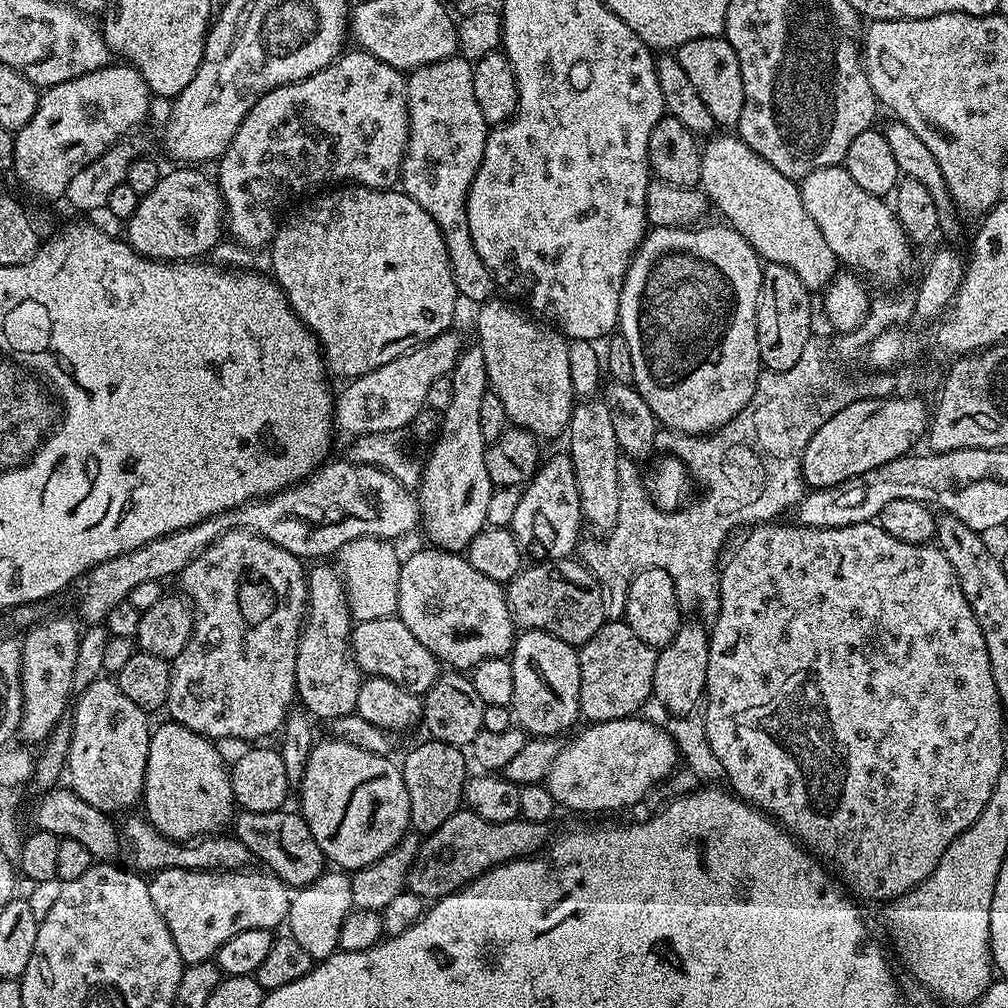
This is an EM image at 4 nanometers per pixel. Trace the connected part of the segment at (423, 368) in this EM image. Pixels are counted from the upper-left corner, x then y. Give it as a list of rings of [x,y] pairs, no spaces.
[[[449,330],[435,336],[430,342],[413,348],[411,352],[378,366],[370,374],[349,379],[334,402],[334,424],[348,435],[348,438],[366,434],[382,434],[407,429],[418,413],[425,411],[426,390],[438,378],[451,376],[461,352],[466,347],[460,341],[456,330]]]

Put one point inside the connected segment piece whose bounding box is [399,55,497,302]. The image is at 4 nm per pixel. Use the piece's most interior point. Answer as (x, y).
(447, 136)

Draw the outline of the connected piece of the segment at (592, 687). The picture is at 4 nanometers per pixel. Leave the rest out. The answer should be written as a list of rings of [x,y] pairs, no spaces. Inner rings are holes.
[[[608,620],[586,643],[579,645],[580,653],[580,714],[585,721],[601,724],[607,720],[626,720],[637,715],[636,712],[647,700],[653,699],[654,666],[657,649],[651,648],[623,620]]]

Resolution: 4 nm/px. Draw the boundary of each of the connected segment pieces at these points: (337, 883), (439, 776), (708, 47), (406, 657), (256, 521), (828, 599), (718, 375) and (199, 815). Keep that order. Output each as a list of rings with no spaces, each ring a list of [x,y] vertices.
[[[328,870],[319,876],[310,886],[295,889],[292,905],[286,921],[287,931],[312,956],[313,961],[322,962],[327,956],[333,956],[340,946],[342,922],[353,912],[351,879],[343,871]]]
[[[428,738],[425,741],[425,744],[409,750],[400,769],[406,782],[406,794],[410,798],[410,824],[421,837],[429,836],[434,830],[438,830],[438,826],[442,826],[442,822],[446,822],[446,818],[461,811],[464,804],[464,785],[470,779],[469,761],[461,749],[441,740]]]
[[[723,36],[694,38],[694,42],[686,42],[682,47],[675,49],[674,57],[686,70],[690,81],[694,82],[699,97],[705,102],[717,125],[739,125],[744,105],[744,91],[742,70],[738,66],[738,54],[734,54],[734,46],[730,46],[730,42]]]
[[[396,614],[357,623],[352,629],[352,657],[365,677],[386,678],[418,697],[427,694],[442,675],[441,661],[410,634],[410,626]]]
[[[344,458],[337,464],[332,463],[325,463],[305,480],[275,492],[273,496],[252,500],[241,508],[211,516],[186,530],[154,538],[154,542],[146,542],[146,546],[138,546],[138,550],[118,554],[118,558],[110,558],[90,569],[78,581],[79,619],[88,626],[103,624],[110,610],[114,610],[118,602],[127,600],[130,590],[135,590],[141,582],[164,582],[167,576],[179,577],[182,569],[190,566],[206,546],[231,528],[245,528],[247,532],[274,542],[274,546],[282,546],[282,550],[290,550],[290,554],[299,556],[301,561],[309,562],[331,552],[332,555],[339,553],[347,543],[358,539],[396,542],[399,536],[408,536],[421,527],[419,499],[391,474],[369,464],[349,464]]]
[[[765,522],[753,527],[752,532],[740,544],[740,549],[720,568],[720,613],[718,622],[710,629],[708,645],[710,646],[710,662],[706,670],[706,703],[702,708],[706,738],[714,750],[715,757],[722,762],[731,791],[753,808],[759,808],[766,816],[771,816],[785,832],[791,832],[803,847],[813,856],[819,858],[839,879],[843,887],[853,897],[864,900],[884,900],[891,902],[897,896],[905,896],[918,887],[938,866],[942,854],[946,854],[946,846],[958,838],[986,810],[986,802],[990,802],[990,794],[994,794],[994,782],[998,782],[998,774],[1006,770],[1004,764],[1004,716],[1005,709],[1000,707],[1000,695],[994,686],[994,674],[990,666],[990,654],[986,654],[986,638],[982,638],[982,626],[978,626],[978,618],[974,618],[974,610],[970,610],[970,602],[966,602],[966,594],[962,594],[962,586],[958,586],[958,574],[954,574],[954,566],[946,558],[946,554],[938,546],[927,544],[910,544],[898,542],[898,538],[890,538],[879,523],[869,522],[858,526],[842,528],[805,528],[784,522]]]
[[[723,223],[712,224],[709,228],[705,226],[693,226],[691,228],[652,228],[651,231],[645,235],[644,241],[640,243],[640,247],[636,249],[636,255],[632,257],[628,273],[624,279],[622,286],[622,294],[620,295],[620,318],[618,321],[619,335],[626,338],[626,346],[630,346],[630,358],[634,362],[634,378],[632,384],[638,390],[638,394],[642,394],[642,398],[646,398],[646,406],[650,406],[650,410],[656,415],[657,421],[665,429],[674,432],[685,432],[687,436],[706,436],[709,432],[717,432],[722,426],[726,426],[731,422],[737,414],[745,408],[745,406],[752,400],[754,390],[760,383],[760,374],[762,365],[760,363],[760,355],[758,354],[758,330],[756,329],[756,315],[758,314],[758,298],[760,297],[760,287],[762,286],[762,274],[764,269],[762,261],[756,252],[750,246],[750,242],[746,242],[746,238],[742,238],[742,234],[738,234],[733,228],[725,226]]]
[[[175,722],[160,724],[151,729],[150,746],[146,758],[146,778],[144,779],[144,794],[142,808],[146,819],[158,831],[166,834],[172,840],[194,840],[202,836],[220,834],[224,828],[233,823],[234,813],[238,805],[232,793],[232,778],[229,765],[224,764],[215,743],[206,736],[200,736],[194,730]]]

